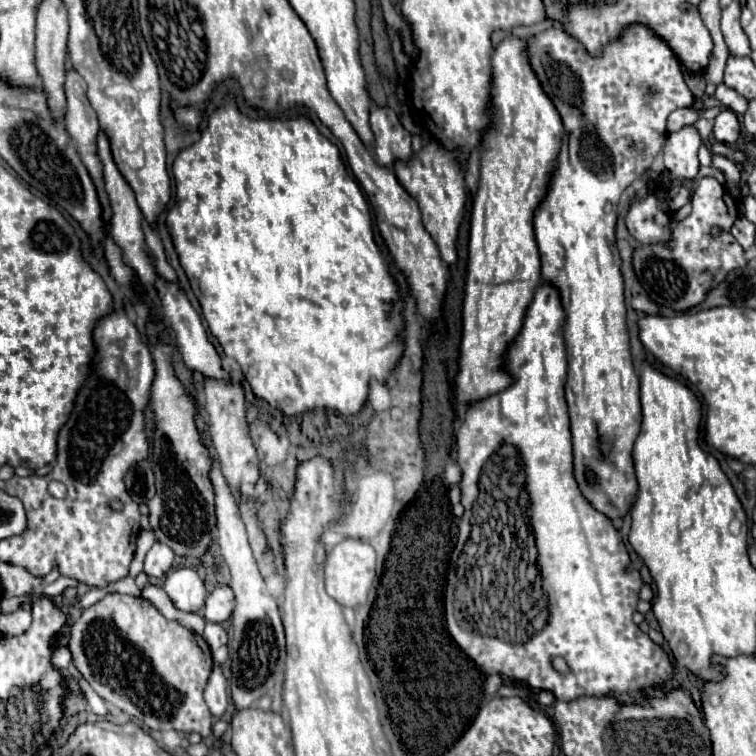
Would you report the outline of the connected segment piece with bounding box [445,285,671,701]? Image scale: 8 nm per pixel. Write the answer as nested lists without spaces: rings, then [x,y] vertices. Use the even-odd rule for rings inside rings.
[[[539,285],[527,313],[525,323],[517,339],[507,351],[507,369],[513,375],[513,385],[505,391],[491,395],[479,403],[469,405],[467,417],[457,433],[457,445],[459,445],[459,467],[463,473],[463,479],[459,483],[461,487],[461,505],[465,507],[465,513],[459,523],[459,539],[451,555],[451,569],[447,575],[447,595],[445,595],[445,621],[447,629],[453,637],[453,641],[485,671],[485,673],[499,673],[513,681],[521,681],[535,689],[551,691],[559,701],[571,701],[581,695],[615,695],[615,693],[629,693],[629,695],[641,695],[643,689],[661,683],[671,677],[671,663],[665,655],[665,651],[649,639],[647,633],[643,633],[633,623],[633,613],[639,601],[639,589],[643,587],[639,571],[631,569],[629,553],[623,545],[623,539],[619,531],[611,525],[611,521],[595,511],[581,495],[575,479],[573,479],[573,455],[571,455],[571,433],[569,433],[569,415],[567,415],[567,403],[565,403],[565,377],[567,377],[567,355],[565,355],[565,341],[563,341],[563,321],[565,313],[559,301],[559,293],[555,287]],[[555,657],[563,657],[569,673],[559,673],[551,661]]]

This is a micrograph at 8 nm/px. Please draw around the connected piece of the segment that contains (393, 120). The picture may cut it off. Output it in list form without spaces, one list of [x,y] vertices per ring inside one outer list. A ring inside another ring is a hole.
[[[371,105],[371,131],[375,135],[373,155],[379,165],[391,167],[397,159],[407,161],[411,157],[411,133],[401,127],[395,111],[391,107]]]

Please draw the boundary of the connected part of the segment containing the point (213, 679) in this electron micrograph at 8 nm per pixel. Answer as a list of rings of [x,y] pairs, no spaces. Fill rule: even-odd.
[[[219,665],[213,667],[213,673],[205,687],[205,701],[213,713],[223,713],[227,709],[230,701],[228,682],[225,681]]]

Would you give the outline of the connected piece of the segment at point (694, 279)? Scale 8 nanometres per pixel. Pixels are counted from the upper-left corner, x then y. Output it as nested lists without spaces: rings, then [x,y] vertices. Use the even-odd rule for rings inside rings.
[[[711,177],[701,179],[697,183],[697,209],[693,209],[691,215],[687,215],[683,221],[675,219],[669,221],[671,239],[641,245],[633,251],[633,271],[643,289],[649,293],[649,297],[655,303],[667,305],[675,311],[685,311],[699,305],[705,299],[705,289],[707,291],[711,289],[715,273],[721,271],[721,249],[723,249],[723,273],[729,273],[737,267],[745,267],[747,261],[743,257],[743,249],[729,231],[737,215],[739,215],[737,199],[731,195],[731,213],[729,213],[725,187]],[[713,227],[719,227],[721,233],[713,235],[711,233]]]

